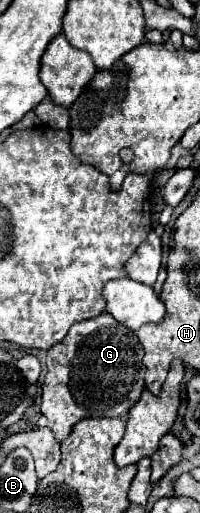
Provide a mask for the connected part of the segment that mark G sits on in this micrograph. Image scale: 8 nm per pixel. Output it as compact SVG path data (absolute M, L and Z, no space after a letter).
M101 312L87 322L77 322L67 332L67 338L47 352L47 374L41 390L41 414L47 418L47 428L53 432L57 442L63 442L81 418L127 418L129 410L137 404L141 392L145 390L143 346L139 344L137 332L127 330L127 326L119 324L107 312Z

